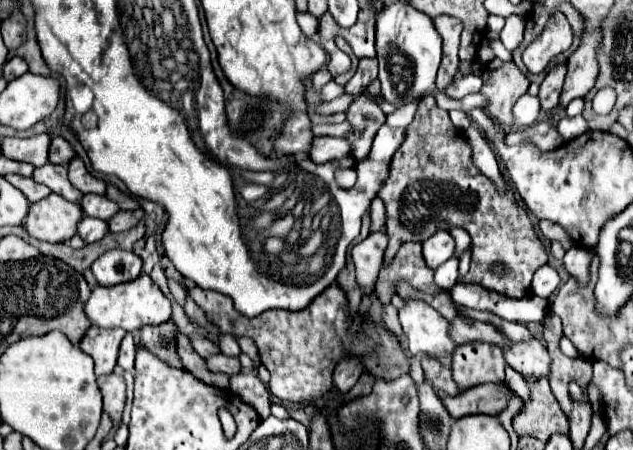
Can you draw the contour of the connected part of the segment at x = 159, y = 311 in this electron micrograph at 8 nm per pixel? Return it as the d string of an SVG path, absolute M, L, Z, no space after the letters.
M141 275L139 279L131 283L121 283L115 287L101 287L97 285L85 303L85 315L95 327L101 329L125 329L125 331L137 331L145 325L161 325L163 321L169 321L171 317L171 303L169 299L159 291L159 287L151 281L151 277Z

